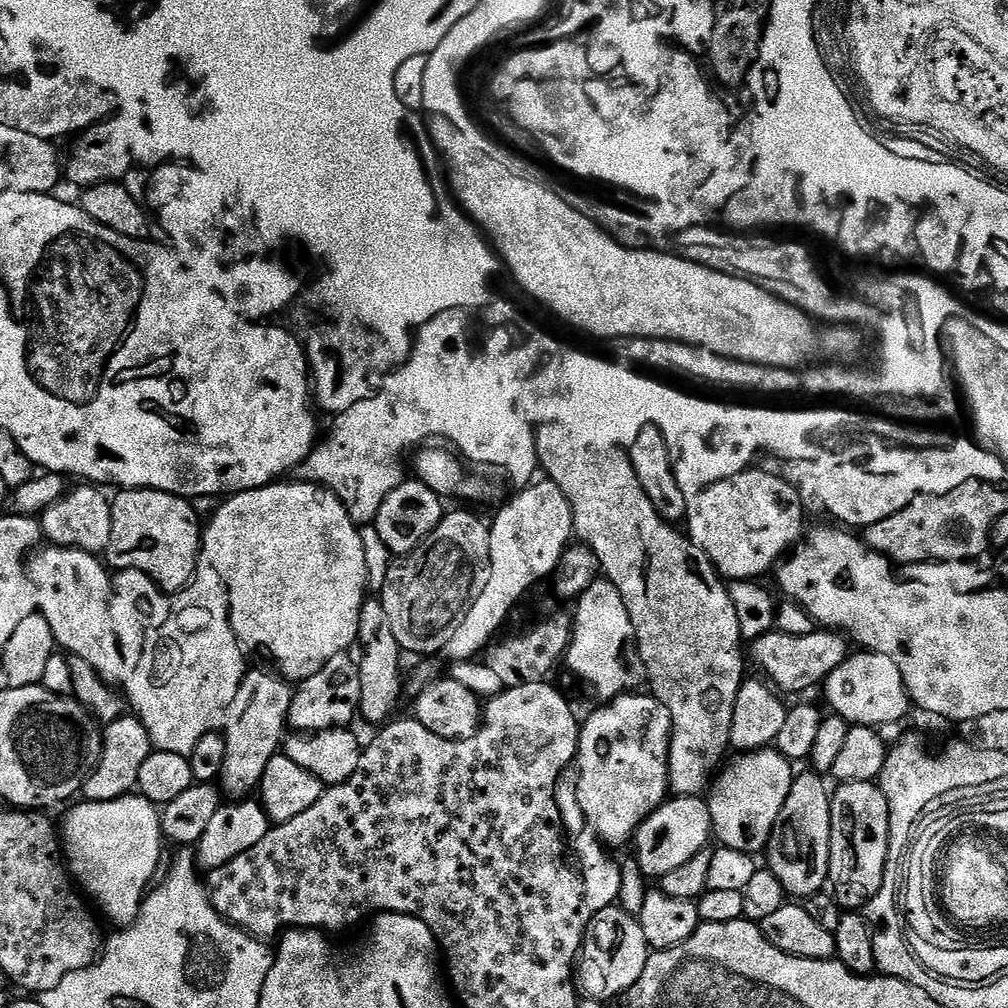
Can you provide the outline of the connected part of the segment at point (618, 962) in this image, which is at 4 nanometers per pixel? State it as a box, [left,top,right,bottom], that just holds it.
[574,906,650,1000]

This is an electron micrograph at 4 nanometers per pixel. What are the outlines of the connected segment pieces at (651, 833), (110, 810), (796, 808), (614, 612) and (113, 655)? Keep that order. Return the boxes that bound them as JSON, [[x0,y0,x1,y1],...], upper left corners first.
[[634,796,714,878],[62,794,162,926],[766,770,832,898],[566,578,645,702],[30,546,146,690]]

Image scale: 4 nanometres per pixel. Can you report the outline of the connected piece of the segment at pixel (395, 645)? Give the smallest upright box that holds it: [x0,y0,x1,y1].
[358,599,406,726]

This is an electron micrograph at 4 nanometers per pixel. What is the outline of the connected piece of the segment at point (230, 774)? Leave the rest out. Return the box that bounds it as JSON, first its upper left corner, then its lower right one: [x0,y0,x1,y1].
[222,668,294,798]

